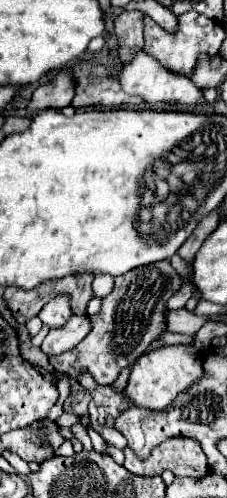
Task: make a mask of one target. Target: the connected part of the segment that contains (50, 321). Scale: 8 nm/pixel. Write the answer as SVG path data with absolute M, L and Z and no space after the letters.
M54 298L52 302L48 302L42 312L38 314L40 320L48 326L48 328L60 328L64 326L70 316L72 316L72 310L70 310L70 302L68 298Z

